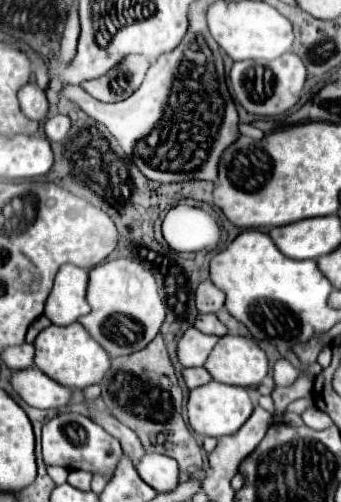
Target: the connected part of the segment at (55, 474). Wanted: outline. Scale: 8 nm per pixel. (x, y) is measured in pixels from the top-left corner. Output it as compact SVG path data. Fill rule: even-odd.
M49 466L47 468L47 474L59 486L59 484L65 484L67 482L69 470L67 468L61 468L61 466Z

